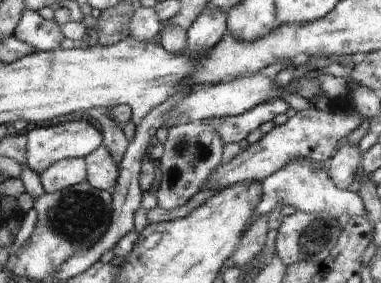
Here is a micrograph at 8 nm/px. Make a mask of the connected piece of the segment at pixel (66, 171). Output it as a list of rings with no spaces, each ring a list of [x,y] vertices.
[[[74,157],[53,164],[40,178],[47,193],[57,193],[72,185],[86,182],[87,174],[85,157]]]

